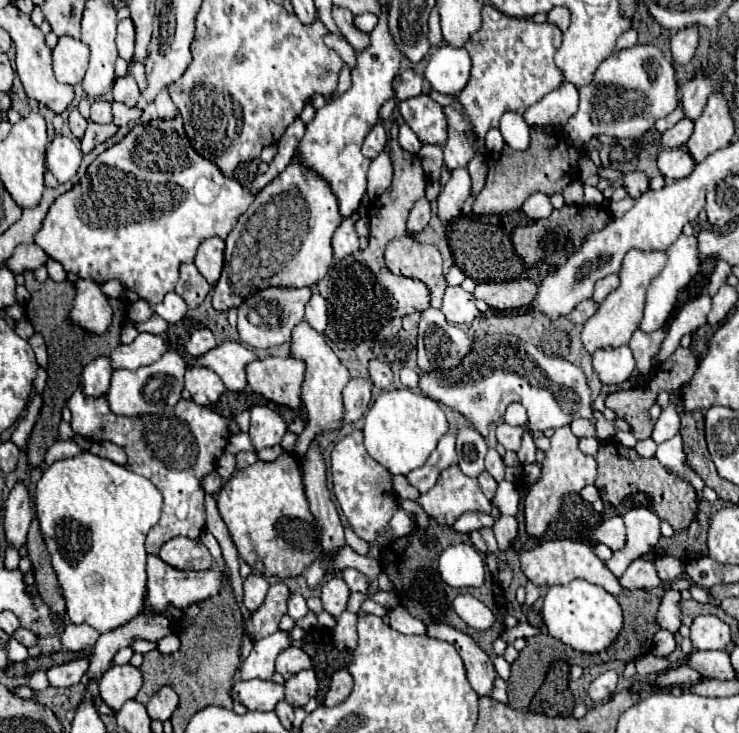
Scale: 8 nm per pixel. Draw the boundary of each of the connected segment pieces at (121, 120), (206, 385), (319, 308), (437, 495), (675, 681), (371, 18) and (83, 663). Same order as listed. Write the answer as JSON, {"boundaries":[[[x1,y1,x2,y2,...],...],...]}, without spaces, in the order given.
{"boundaries":[[[111,103,111,113,113,113,113,123,115,125,129,125,131,121,135,121,135,119,139,119,139,115,141,115,141,111,137,109,137,107,127,107,127,105,123,105,123,103]],[[193,367,185,373,185,389,191,393,197,405,213,405,225,391,225,385,217,373,205,367]],[[315,289,307,307,305,307,305,319,317,329,323,331,327,325,327,303,323,299,323,295]],[[451,465,441,471,435,487,423,497,423,509,429,511,429,515,439,523,439,525,453,525,463,513,467,511,479,511,491,515,491,501,483,495,477,479,469,479,467,475,461,473,457,465]],[[679,665,679,667,671,667,667,671,663,671,661,675,657,675,657,679,653,681,653,685,657,687,673,687,673,685,693,685,701,679,701,675,689,667,689,665]],[[363,13,363,15,357,15,353,21,355,21,355,25,357,25,361,31,369,33,369,31,373,31,373,27,377,25,377,15,375,15,375,13]],[[85,655,75,661,51,667,47,671,47,677,49,677,51,685,55,685,55,687,71,687,83,679,83,675,89,671,89,663,91,663,91,655]]]}

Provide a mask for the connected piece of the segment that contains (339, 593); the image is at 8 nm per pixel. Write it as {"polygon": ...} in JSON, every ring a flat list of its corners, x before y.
{"polygon":[[329,577,321,585,321,601,323,601,323,611,333,615,335,619,345,611,349,599,349,587,341,577]]}

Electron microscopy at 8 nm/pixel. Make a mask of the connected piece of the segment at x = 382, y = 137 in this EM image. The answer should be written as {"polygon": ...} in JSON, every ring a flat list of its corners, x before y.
{"polygon":[[377,123,377,125,367,133,361,151,363,151,363,155,365,155,367,159,375,159,385,147,387,147,387,133,385,133,383,125]]}

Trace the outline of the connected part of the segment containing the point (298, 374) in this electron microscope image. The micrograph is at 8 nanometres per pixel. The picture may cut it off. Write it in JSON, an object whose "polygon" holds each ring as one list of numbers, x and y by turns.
{"polygon":[[265,357,245,367,247,385,269,401,297,409,305,363,293,357]]}

